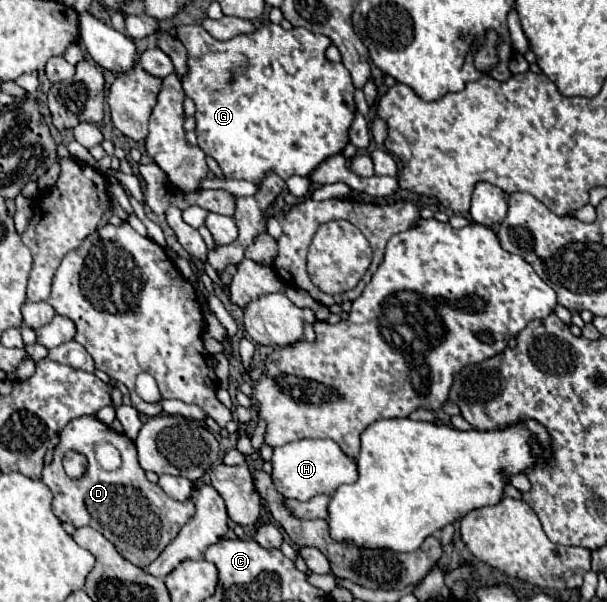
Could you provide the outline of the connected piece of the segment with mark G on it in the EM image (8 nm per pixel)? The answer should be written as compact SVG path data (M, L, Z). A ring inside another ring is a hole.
M268 23L268 25L264 25L262 29L258 29L258 31L250 33L250 35L238 35L238 37L230 39L230 41L214 39L202 25L182 25L182 27L178 27L178 35L176 37L188 49L188 69L190 69L190 73L188 73L186 79L182 79L182 87L184 87L186 95L192 97L194 103L196 103L196 135L198 135L198 145L204 149L206 155L212 155L218 161L224 177L228 177L228 179L246 179L246 181L252 181L252 183L260 183L264 173L270 171L270 169L276 171L282 179L288 179L292 175L310 177L310 173L324 159L328 159L330 155L340 153L348 145L348 129L350 129L350 125L354 121L354 115L356 115L354 85L352 85L348 69L342 63L330 63L324 57L326 47L332 43L326 35L316 35L316 33L306 31L302 27L294 27L290 31L284 31L280 25Z

